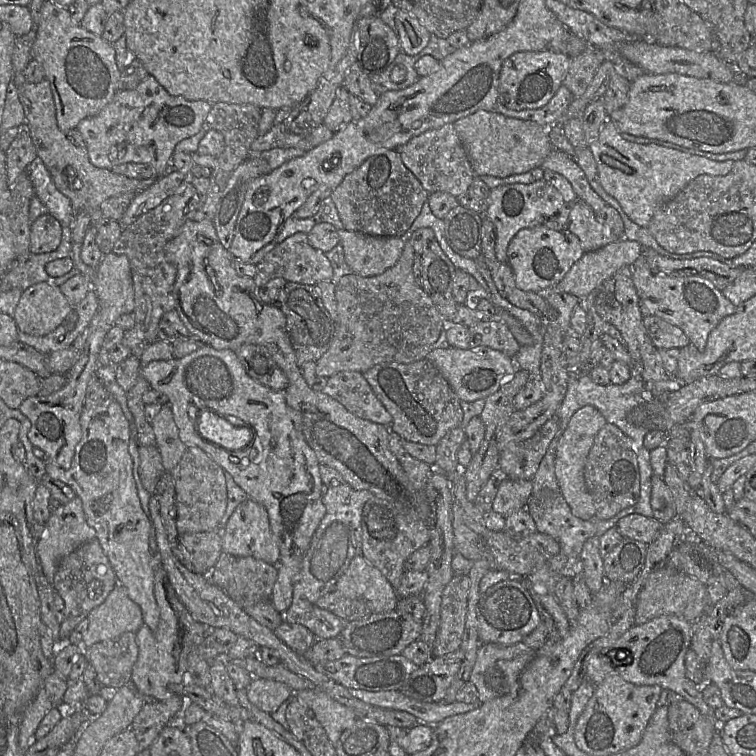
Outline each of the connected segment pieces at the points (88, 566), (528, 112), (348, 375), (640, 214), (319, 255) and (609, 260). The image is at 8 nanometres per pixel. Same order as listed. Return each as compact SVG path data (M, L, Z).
M94 538L76 548L61 559L53 578L53 589L64 602L63 618L60 622L58 642L67 643L74 628L92 609L99 606L117 585L115 574L99 541Z
M561 85L551 100L541 108L512 110L498 101L493 107L493 111L508 117L530 120L542 126L550 127L563 120L567 108L573 99L574 97L569 89Z
M341 371L334 374L328 377L322 392L357 417L389 427L392 424L392 416L377 398L362 372Z
M609 119L588 147L596 161L602 187L619 202L631 221L641 227L647 227L656 211L692 180L700 175L724 176L734 164L734 161L718 162L656 144L627 141Z
M296 233L267 253L263 259L256 264L257 273L254 281L257 287L261 287L274 278L283 278L287 282L296 282L306 285L316 285L321 281L330 281L333 269L325 253L310 245L306 233Z
M621 238L598 250L584 253L584 255L571 266L561 281L537 293L540 295L550 295L552 293L566 292L583 300L604 281L612 277L618 270L625 266L631 266L640 256L641 252L642 245L640 243Z

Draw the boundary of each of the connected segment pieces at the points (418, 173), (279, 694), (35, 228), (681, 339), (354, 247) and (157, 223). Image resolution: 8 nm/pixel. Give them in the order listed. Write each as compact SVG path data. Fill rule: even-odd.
M453 123L415 136L395 151L429 194L445 192L459 197L467 191L476 177Z
M254 677L246 688L248 700L262 711L275 712L294 692L284 683Z
M49 213L39 216L31 224L30 251L34 254L55 251L62 240L62 224Z
M643 315L642 322L648 337L657 349L682 348L690 344L682 329L659 316Z
M338 230L346 264L353 273L368 277L395 265L404 248L404 238L375 237L360 232Z
M187 183L165 199L159 206L140 216L134 223L123 228L113 247L115 254L127 256L134 286L134 317L136 325L144 332L145 343L158 340L158 324L162 316L175 309L174 286L177 269L166 259L165 246L179 232L183 224L192 219L200 208L202 197L193 184Z

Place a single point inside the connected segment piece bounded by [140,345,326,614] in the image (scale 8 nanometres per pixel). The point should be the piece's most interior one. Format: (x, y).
(278, 469)

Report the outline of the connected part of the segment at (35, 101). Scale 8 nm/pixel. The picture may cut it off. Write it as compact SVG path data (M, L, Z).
M44 78L38 83L27 83L17 87L18 97L23 106L25 122L30 136L49 171L56 188L71 201L76 212L80 210L99 210L107 199L123 193L138 193L151 181L142 181L116 174L110 169L95 167L89 160L82 135L75 129L62 131L57 124L56 108L49 81Z

